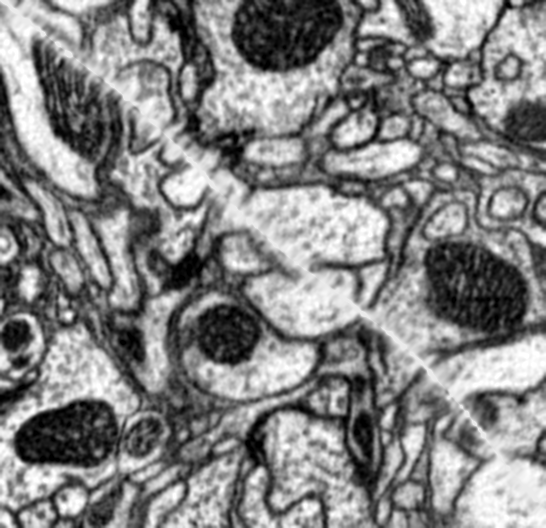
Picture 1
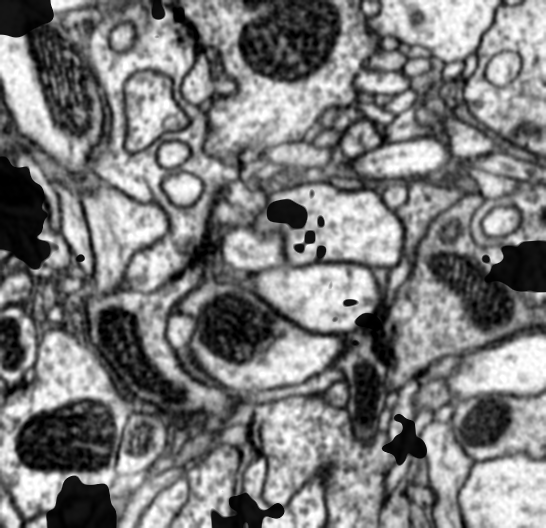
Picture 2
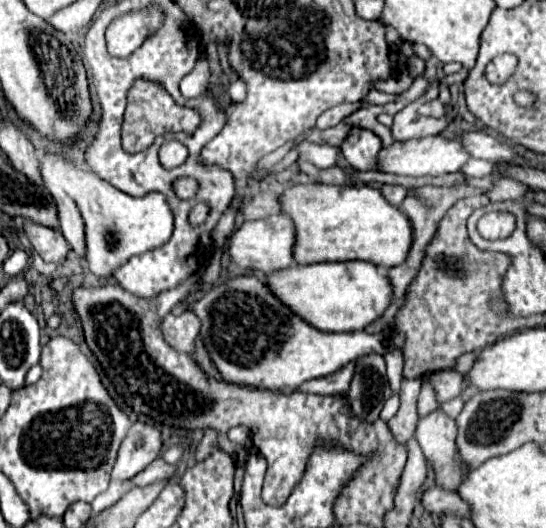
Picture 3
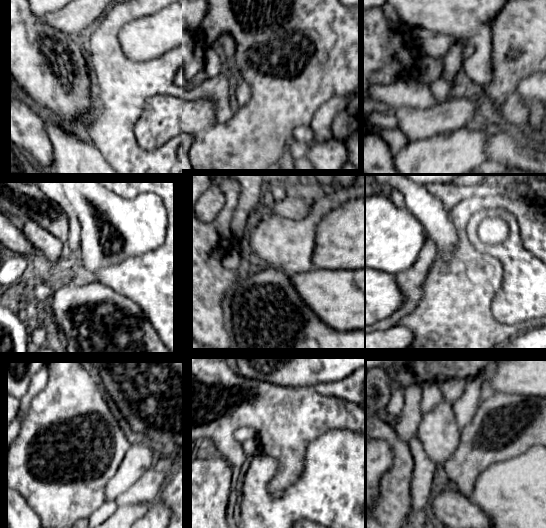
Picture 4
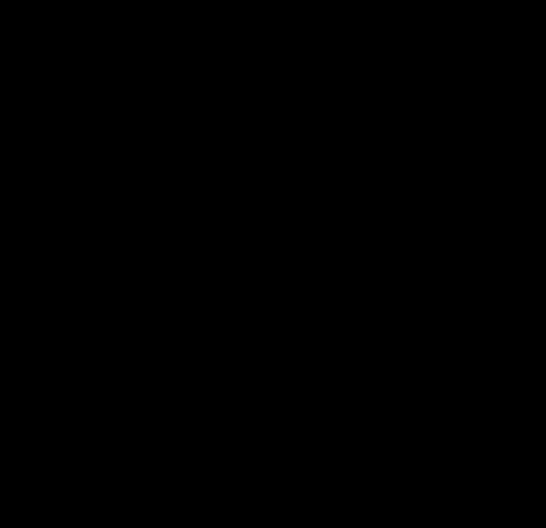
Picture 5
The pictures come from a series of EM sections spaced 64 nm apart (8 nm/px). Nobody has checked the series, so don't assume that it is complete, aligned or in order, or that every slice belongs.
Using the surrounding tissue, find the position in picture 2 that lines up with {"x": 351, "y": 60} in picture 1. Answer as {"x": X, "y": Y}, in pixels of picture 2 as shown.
{"x": 355, "y": 66}

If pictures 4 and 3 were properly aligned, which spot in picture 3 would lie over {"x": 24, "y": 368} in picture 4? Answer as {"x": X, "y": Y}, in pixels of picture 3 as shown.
{"x": 23, "y": 358}

